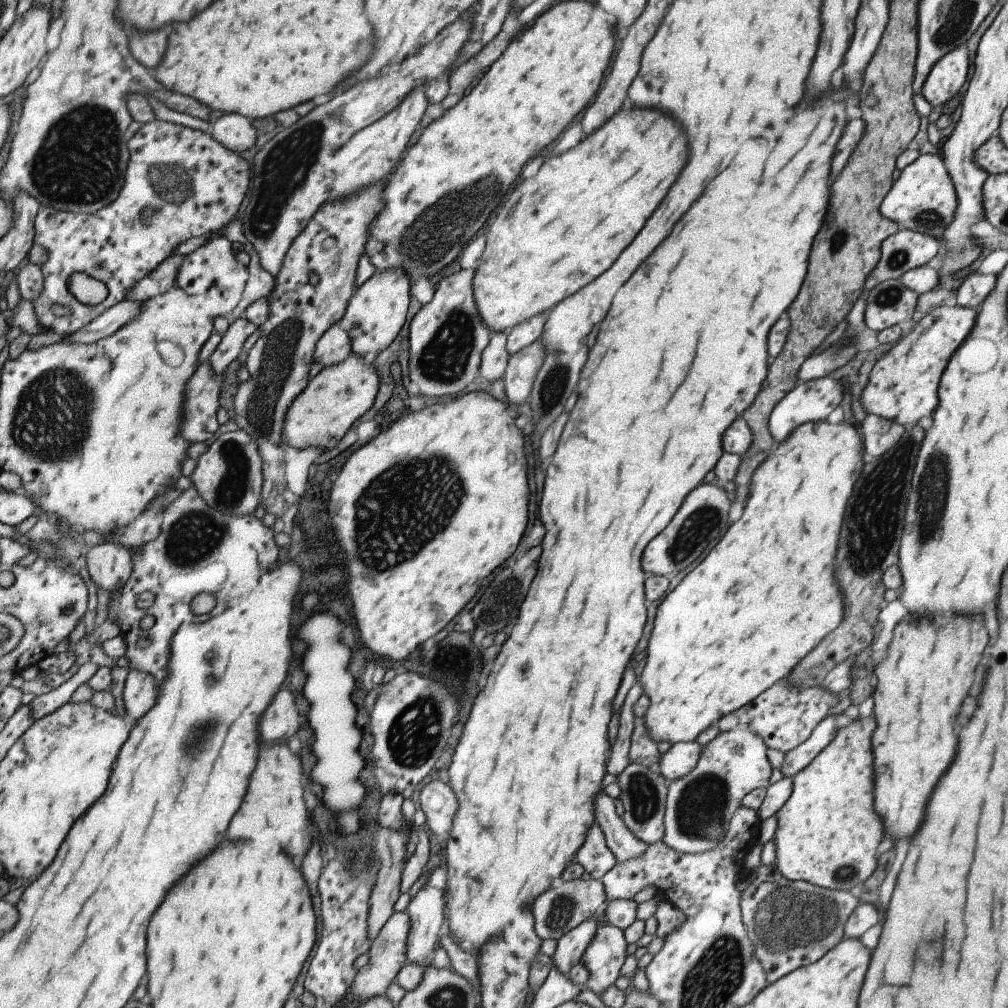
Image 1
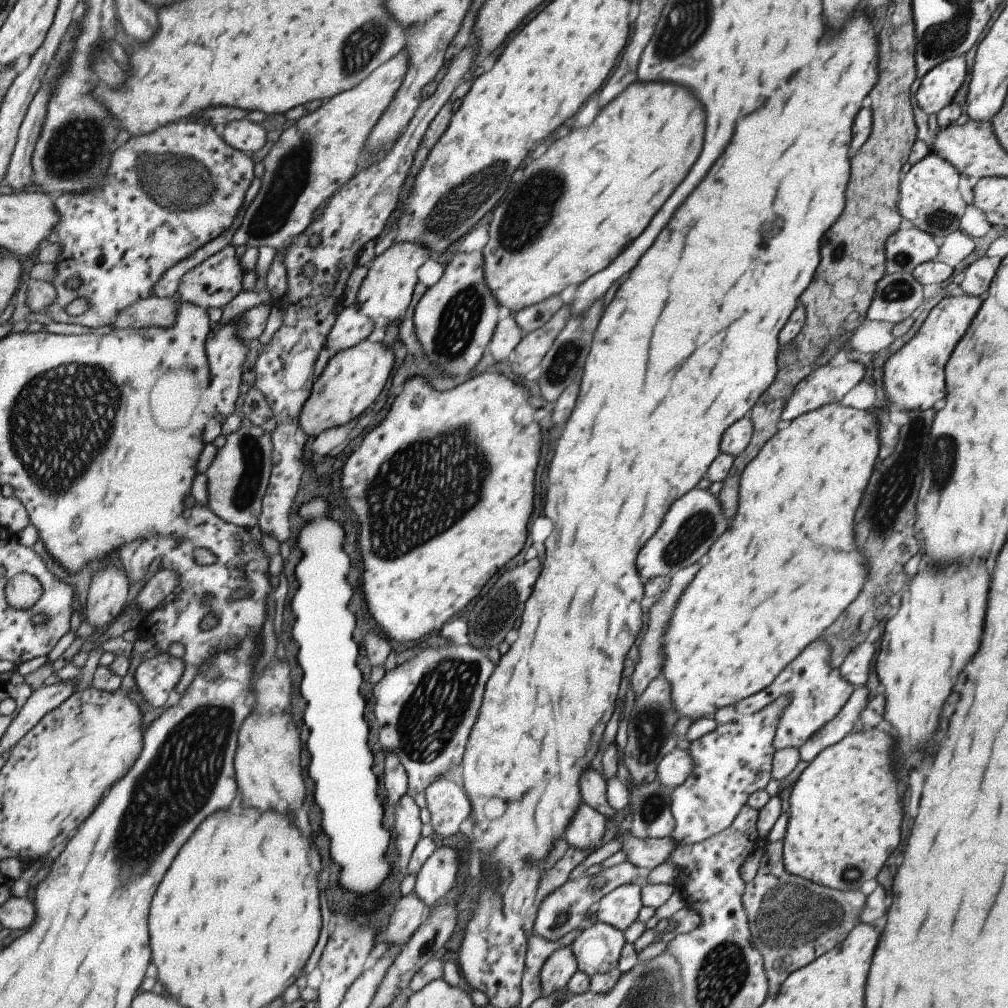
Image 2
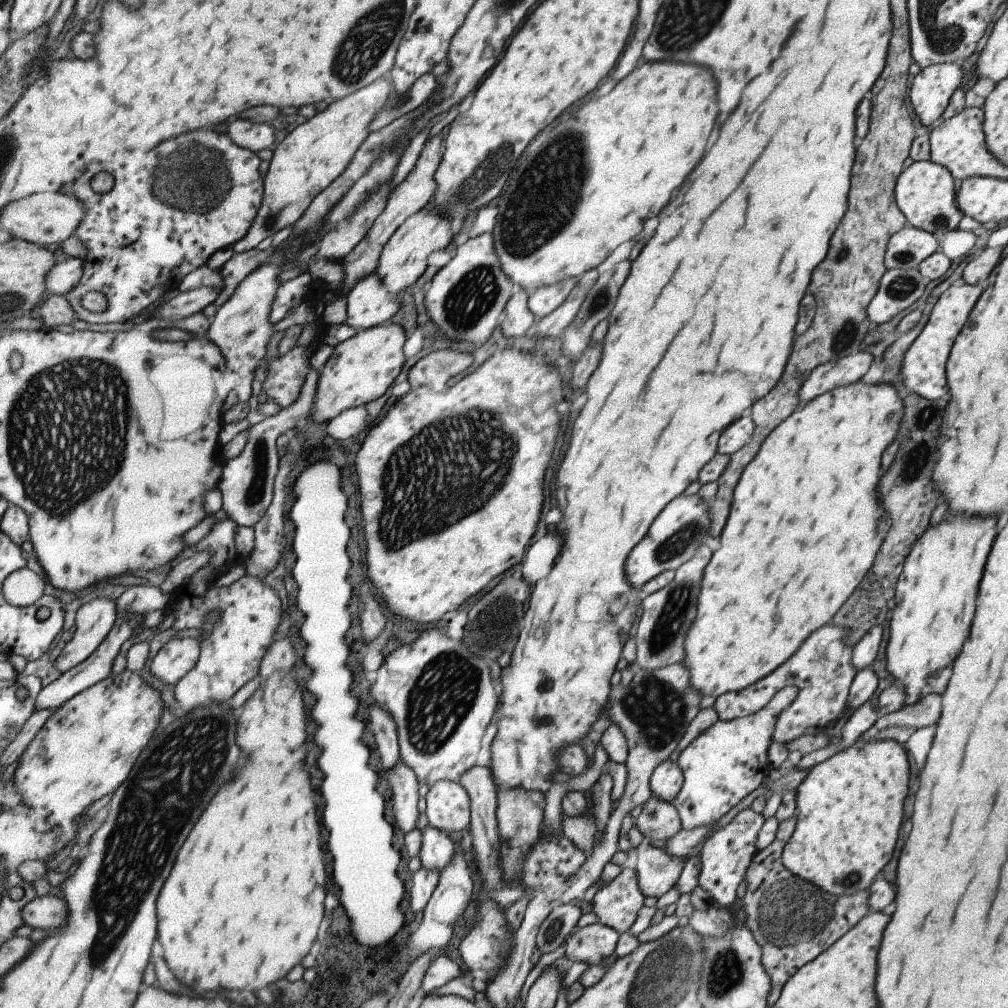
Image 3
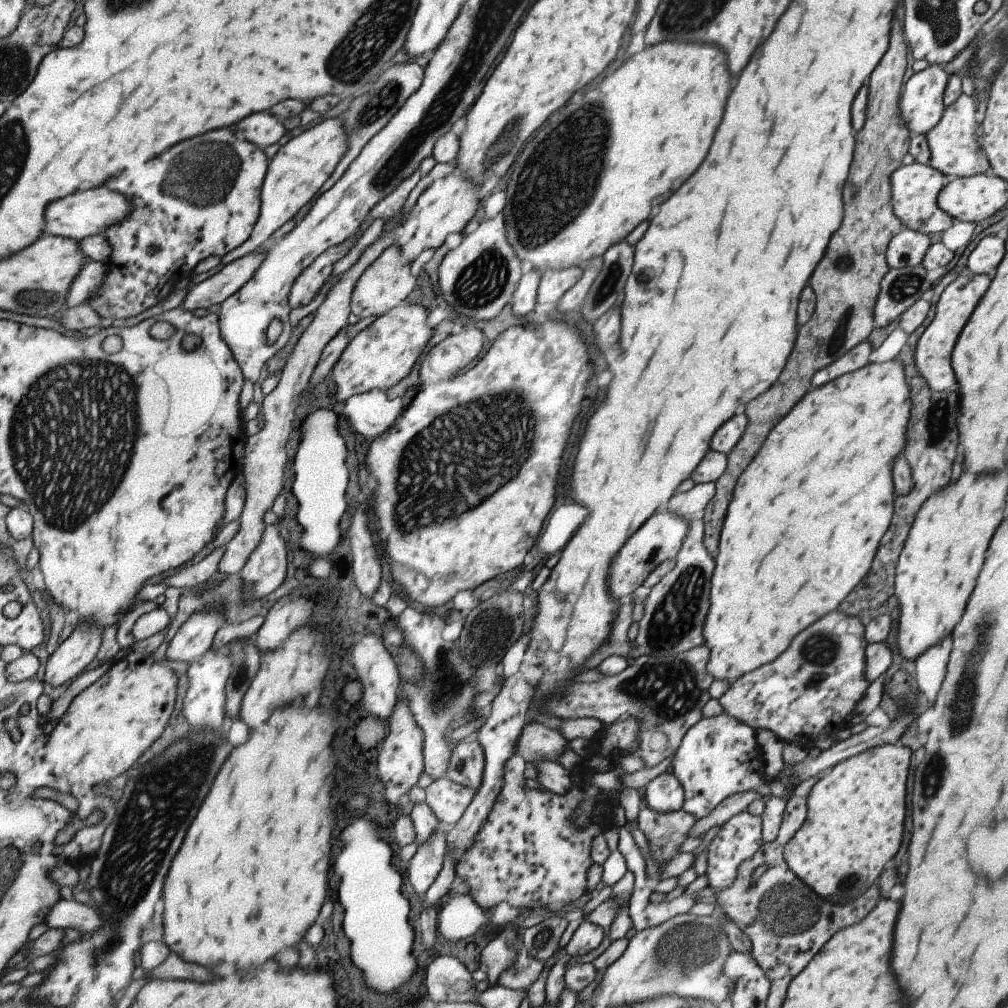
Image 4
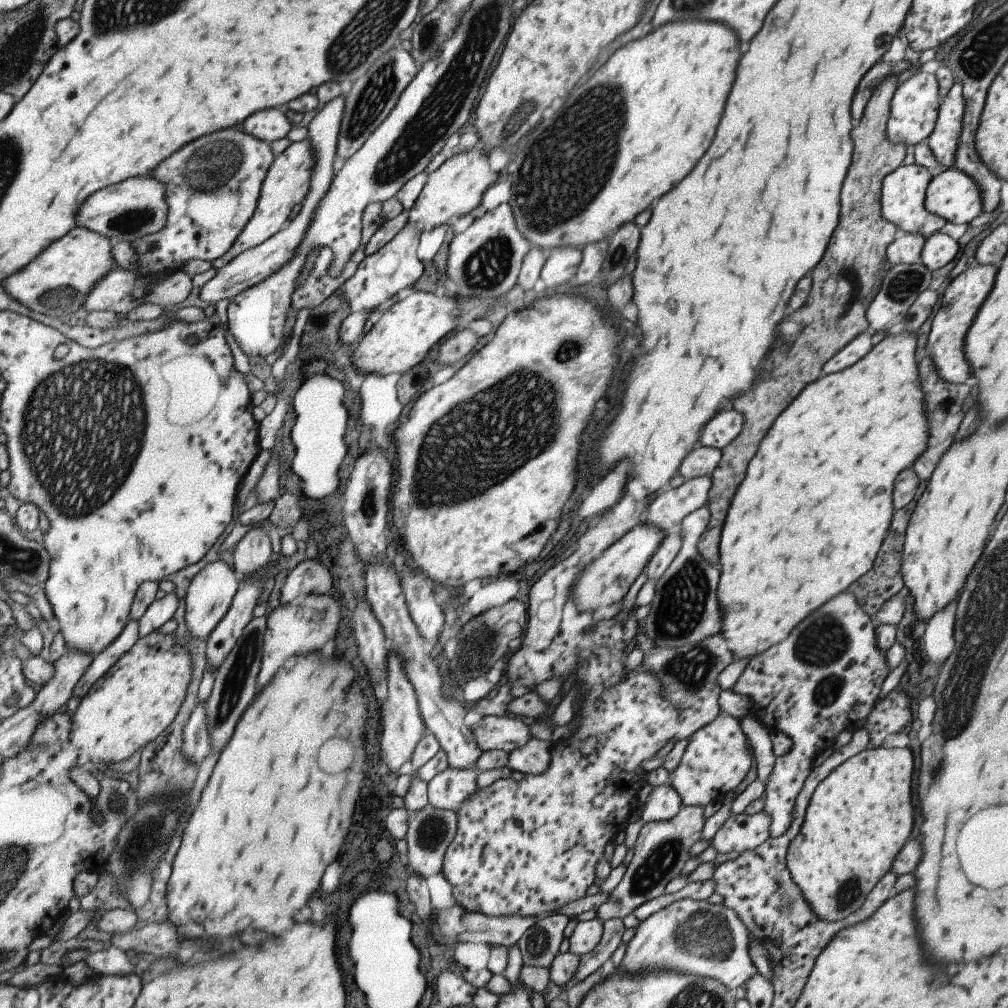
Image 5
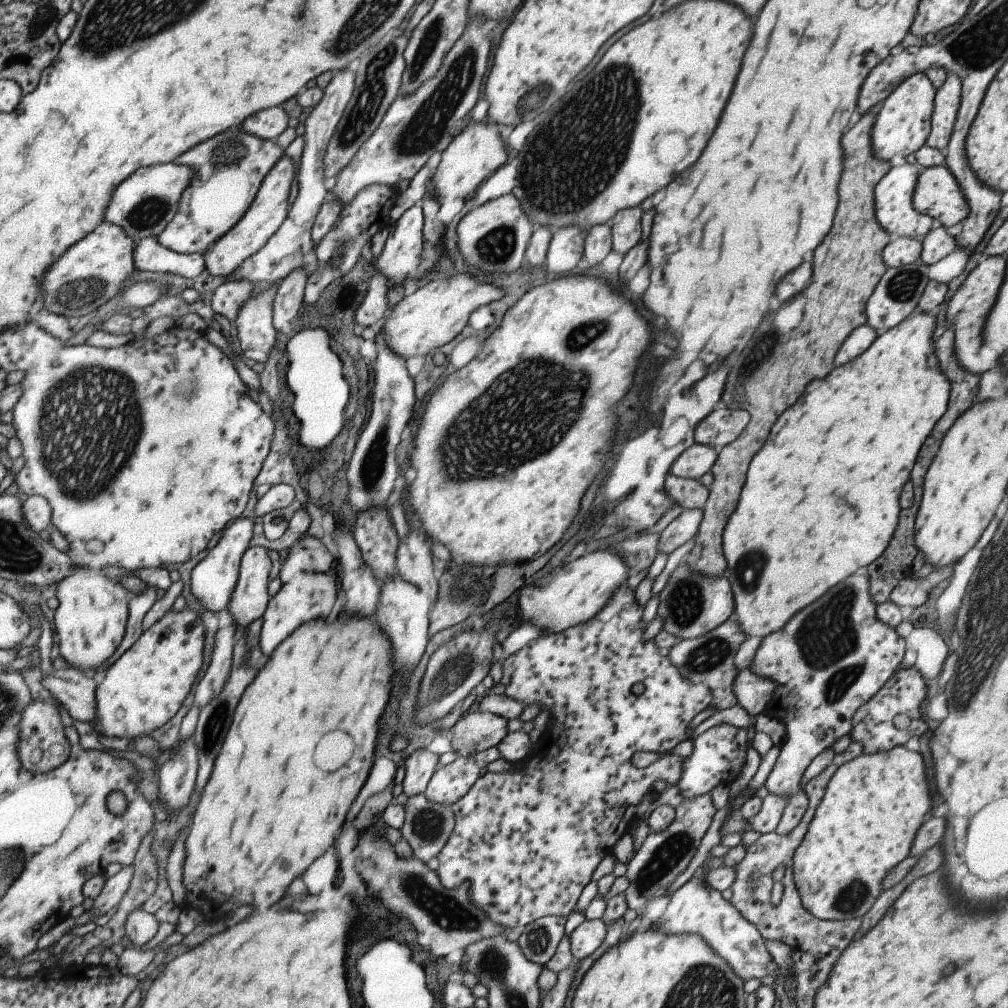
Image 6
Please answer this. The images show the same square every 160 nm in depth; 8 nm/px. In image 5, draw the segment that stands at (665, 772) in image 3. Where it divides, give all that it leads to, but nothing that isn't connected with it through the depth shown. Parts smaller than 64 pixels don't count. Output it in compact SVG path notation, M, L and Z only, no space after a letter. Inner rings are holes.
M667 782L653 788L648 796L649 799L641 807L641 820L644 824L672 818L682 804L681 798Z

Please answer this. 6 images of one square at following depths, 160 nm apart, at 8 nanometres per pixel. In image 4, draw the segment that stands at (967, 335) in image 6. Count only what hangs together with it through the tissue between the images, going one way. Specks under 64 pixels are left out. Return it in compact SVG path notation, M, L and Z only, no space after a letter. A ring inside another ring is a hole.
M964 272L941 291L934 306L933 318L918 338L914 350L914 363L918 374L925 379L931 390L949 390L949 388L957 386L953 370L949 366L950 354L955 344L955 338L959 336L963 324L967 322L969 314L977 306L977 300L983 296L987 286L989 286L989 278L985 274L977 276Z

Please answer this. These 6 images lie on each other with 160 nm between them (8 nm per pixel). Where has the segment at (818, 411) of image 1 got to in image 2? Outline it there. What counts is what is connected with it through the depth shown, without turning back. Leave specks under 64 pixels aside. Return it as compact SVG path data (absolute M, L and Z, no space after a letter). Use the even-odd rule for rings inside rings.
M848 359L847 362L843 362L839 366L831 366L831 364L827 363L814 368L795 385L792 393L788 396L787 402L780 414L781 425L793 420L800 414L822 407L824 404L830 402L839 403L843 395L862 380L864 370L864 365Z

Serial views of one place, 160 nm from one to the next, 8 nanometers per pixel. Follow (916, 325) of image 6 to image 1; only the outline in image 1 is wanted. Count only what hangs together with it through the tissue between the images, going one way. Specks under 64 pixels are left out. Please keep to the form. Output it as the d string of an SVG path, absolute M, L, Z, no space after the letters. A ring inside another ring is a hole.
M822 420L796 426L790 435L787 435L787 438L778 444L774 453L762 460L753 471L749 486L749 488L753 488L753 494L745 502L741 518L727 528L723 538L709 550L709 554L687 573L671 592L663 597L663 602L659 604L657 614L655 614L655 622L653 622L653 630L651 630L651 638L649 638L649 646L647 646L647 662L639 676L639 680L643 682L643 693L650 700L650 706L644 714L644 723L650 739L654 743L662 740L671 744L679 741L694 741L702 730L715 724L716 720L737 710L740 706L750 703L780 678L787 677L794 666L841 622L843 598L841 598L839 586L833 576L833 558L835 558L835 550L837 550L837 536L839 536L845 504L853 490L853 482L859 478L859 472L863 466L861 442L862 439L855 426L845 421L831 424Z

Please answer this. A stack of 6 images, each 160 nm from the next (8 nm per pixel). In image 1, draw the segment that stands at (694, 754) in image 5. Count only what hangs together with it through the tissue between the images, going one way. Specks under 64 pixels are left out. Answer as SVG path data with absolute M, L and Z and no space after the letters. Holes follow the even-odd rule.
M731 729L719 732L700 750L695 768L677 780L667 782L666 805L662 818L664 833L661 840L680 853L700 853L713 848L727 832L731 815L741 806L742 798L753 789L768 787L771 766L766 757L766 744L753 731Z

